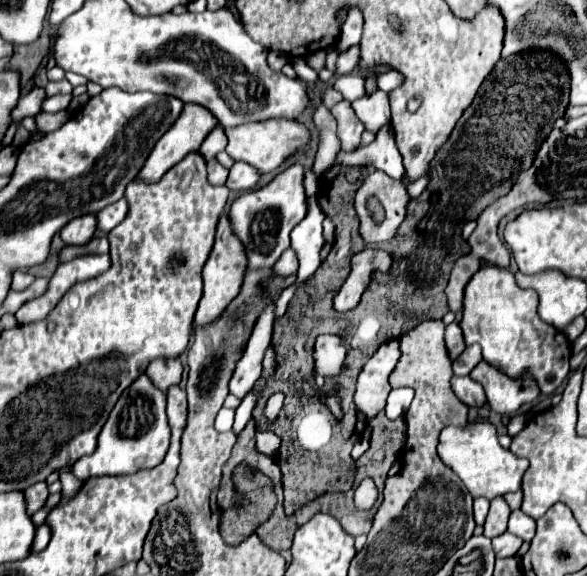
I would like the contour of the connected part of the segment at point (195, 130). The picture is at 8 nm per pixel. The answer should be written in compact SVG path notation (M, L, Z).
M186 103L180 117L176 119L176 123L168 129L168 133L164 137L160 137L160 141L156 143L156 147L152 149L150 157L146 159L146 165L142 167L142 173L138 173L138 179L144 179L148 183L158 181L172 165L176 165L178 161L182 161L182 157L186 157L190 151L198 151L202 141L206 139L206 135L220 125L218 119L210 113L210 109L198 105L198 103Z

